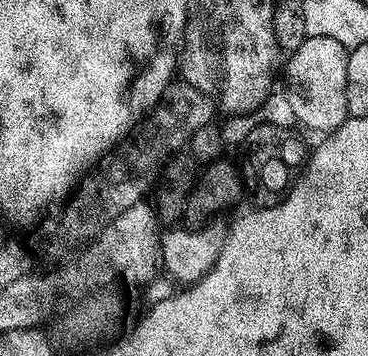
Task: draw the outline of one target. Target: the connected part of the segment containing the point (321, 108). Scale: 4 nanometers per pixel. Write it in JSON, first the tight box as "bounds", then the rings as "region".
{"bounds":[284,37,348,135],"region":[[[307,37],[298,50],[289,54],[286,61],[284,92],[292,103],[295,122],[317,135],[331,133],[346,122],[348,116],[348,75],[346,74],[347,46],[327,37]]]}

